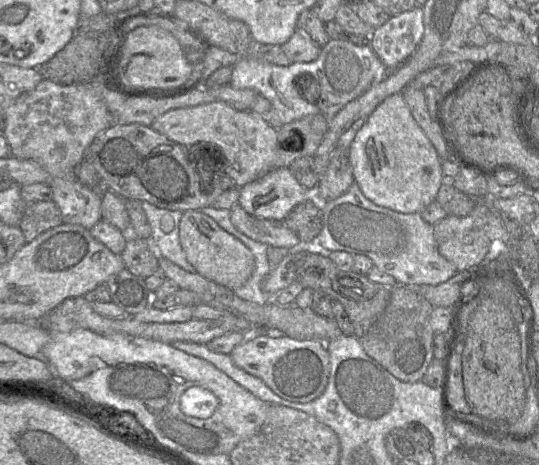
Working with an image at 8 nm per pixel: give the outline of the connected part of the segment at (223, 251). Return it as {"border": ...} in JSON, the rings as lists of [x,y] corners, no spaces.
{"border":[[[201,211],[183,212],[179,223],[179,241],[187,260],[201,276],[233,291],[251,277],[254,256],[250,249]]]}

